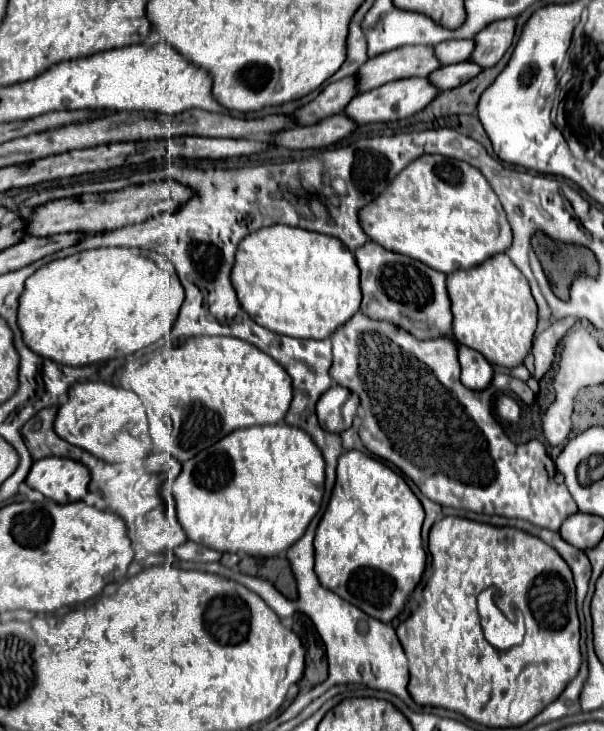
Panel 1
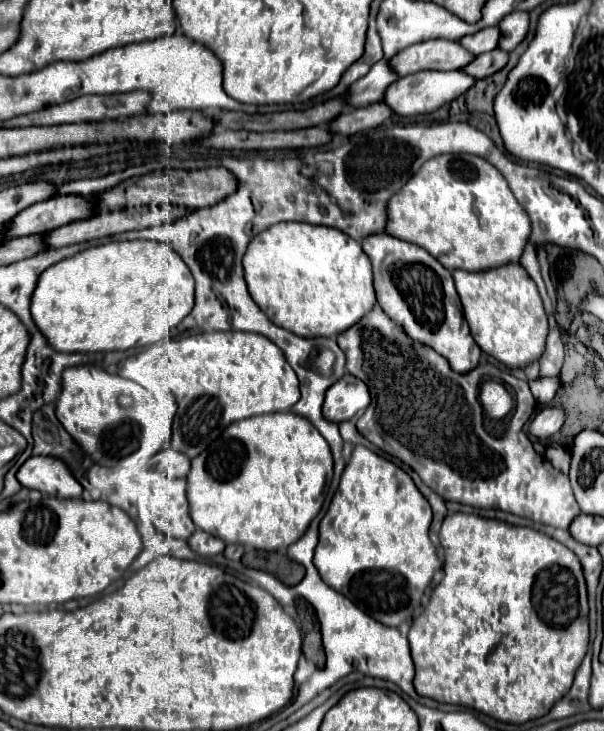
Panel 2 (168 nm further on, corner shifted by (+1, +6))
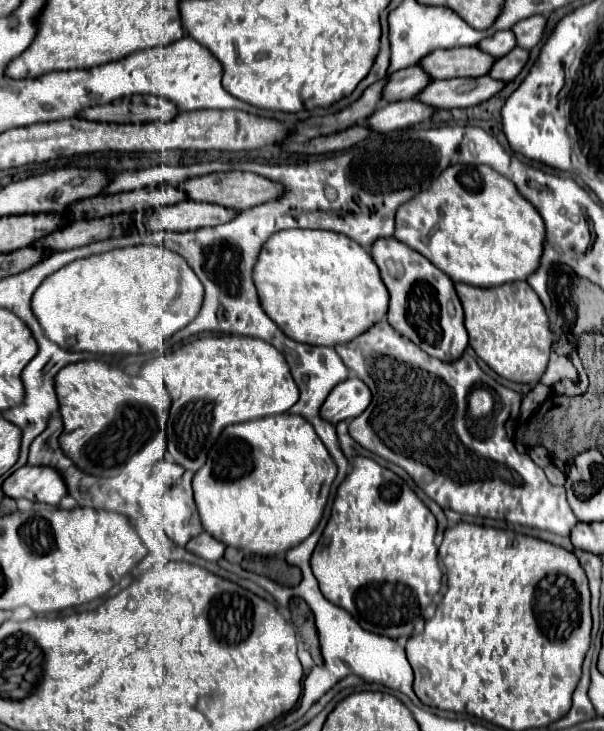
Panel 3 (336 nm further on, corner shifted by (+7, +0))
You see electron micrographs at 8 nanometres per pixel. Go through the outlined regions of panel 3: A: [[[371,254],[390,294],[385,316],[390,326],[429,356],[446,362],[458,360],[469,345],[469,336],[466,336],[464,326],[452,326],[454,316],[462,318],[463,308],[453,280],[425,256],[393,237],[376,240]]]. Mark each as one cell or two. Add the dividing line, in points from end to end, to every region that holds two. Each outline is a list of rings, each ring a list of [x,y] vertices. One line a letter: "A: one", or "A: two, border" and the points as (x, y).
A: one

